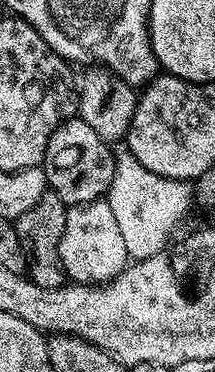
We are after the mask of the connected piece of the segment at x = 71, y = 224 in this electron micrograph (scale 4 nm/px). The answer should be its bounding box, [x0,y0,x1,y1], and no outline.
[60,200,128,284]

